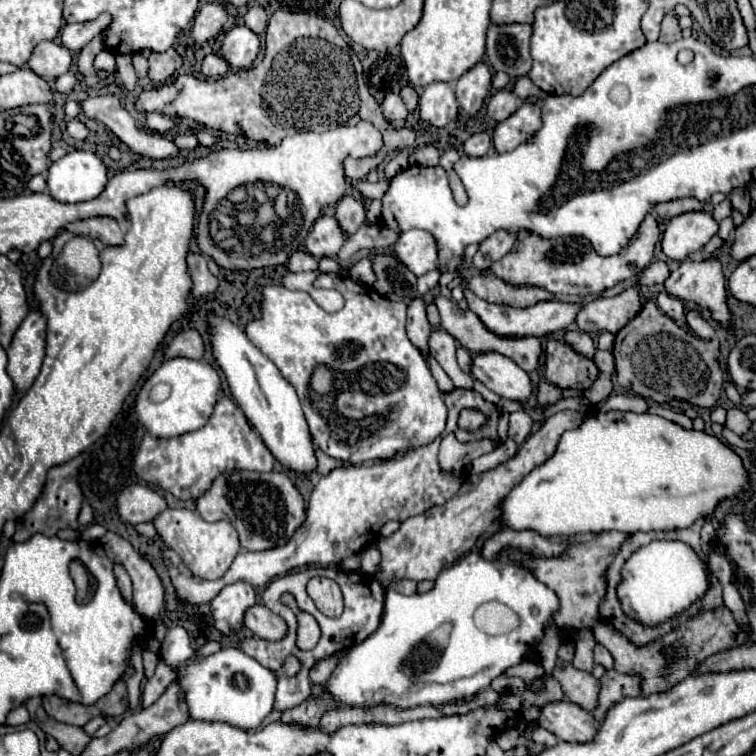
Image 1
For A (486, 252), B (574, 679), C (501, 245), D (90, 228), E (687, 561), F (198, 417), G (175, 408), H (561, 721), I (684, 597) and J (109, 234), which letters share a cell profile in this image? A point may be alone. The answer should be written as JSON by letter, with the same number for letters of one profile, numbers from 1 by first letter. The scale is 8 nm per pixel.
{"A":1,"B":2,"C":1,"D":3,"E":4,"F":5,"G":5,"H":6,"I":4,"J":3}

